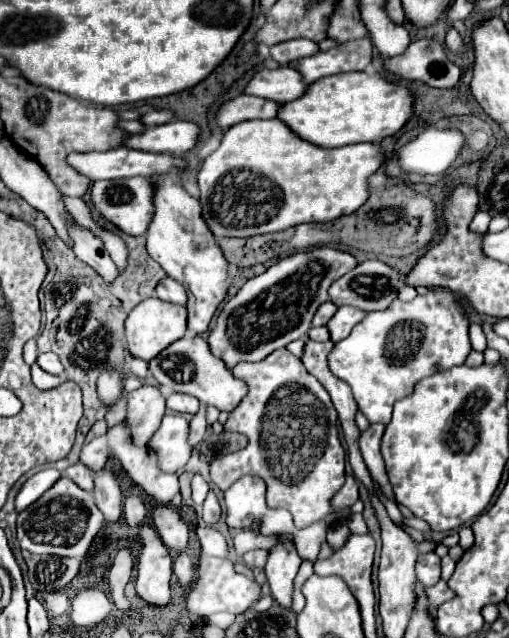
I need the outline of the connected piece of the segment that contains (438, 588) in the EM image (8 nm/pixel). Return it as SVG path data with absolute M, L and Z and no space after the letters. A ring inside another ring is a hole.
M441 579L437 585L427 587L427 597L429 597L429 611L431 611L431 617L433 617L434 621L436 622L437 607L439 607L441 603L445 603L445 601L453 599L453 597L455 597L455 593L451 593L449 585L447 585L447 583Z

